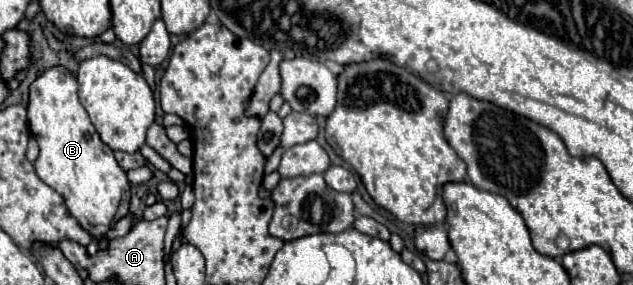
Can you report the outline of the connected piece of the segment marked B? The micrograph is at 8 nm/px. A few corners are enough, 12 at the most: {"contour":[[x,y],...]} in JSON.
{"contour":[[65,66],[31,82],[37,176],[89,234],[129,212],[131,186]]}

